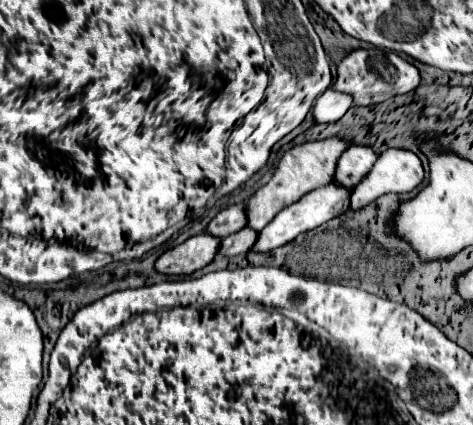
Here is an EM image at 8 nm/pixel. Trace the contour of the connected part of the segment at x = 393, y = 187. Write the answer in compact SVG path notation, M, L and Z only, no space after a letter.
M390 148L388 152L378 156L368 176L352 190L348 210L360 210L368 202L388 192L394 194L412 192L422 182L422 178L424 178L422 162L414 152Z

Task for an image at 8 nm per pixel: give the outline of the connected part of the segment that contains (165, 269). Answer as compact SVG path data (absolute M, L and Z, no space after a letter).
M198 234L188 238L186 242L166 250L154 264L156 272L166 276L188 276L206 264L210 264L216 256L216 248L220 246L220 240L216 236Z

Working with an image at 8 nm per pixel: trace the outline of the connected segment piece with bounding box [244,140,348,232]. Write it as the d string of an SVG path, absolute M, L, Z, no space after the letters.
M316 140L316 142L306 142L300 146L290 148L278 162L278 168L268 184L258 188L246 202L244 202L244 212L246 212L246 228L252 228L260 232L282 208L298 202L304 194L322 188L332 182L332 172L336 170L336 162L340 154L348 148L344 140Z

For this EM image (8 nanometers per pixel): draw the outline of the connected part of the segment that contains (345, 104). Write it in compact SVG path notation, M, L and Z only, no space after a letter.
M330 88L316 100L312 114L316 124L330 124L340 120L348 108L352 106L352 96L342 94L342 92L332 92Z

